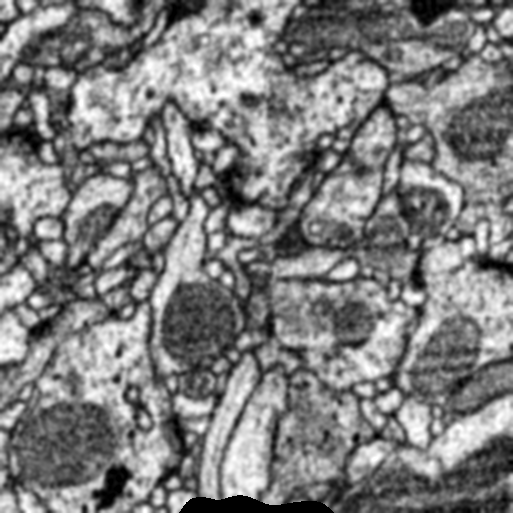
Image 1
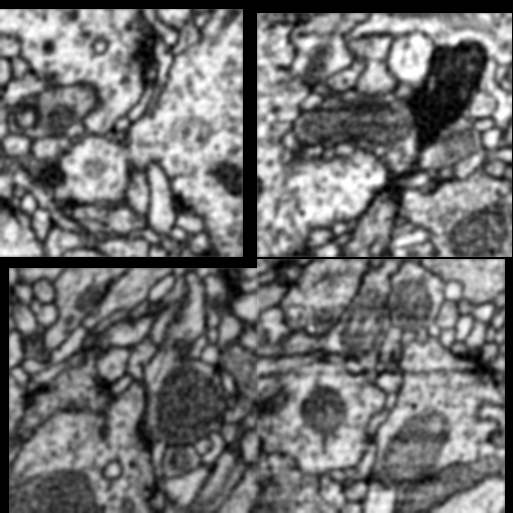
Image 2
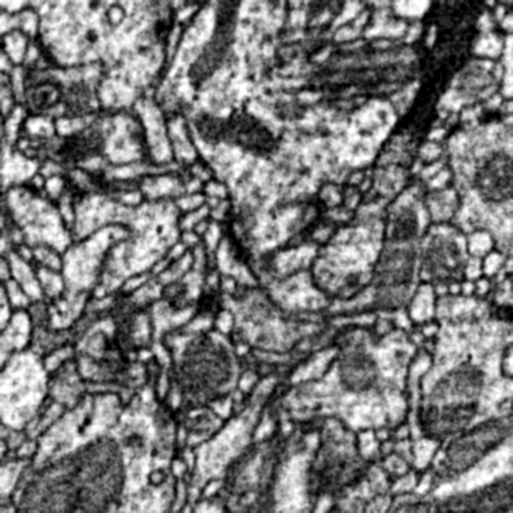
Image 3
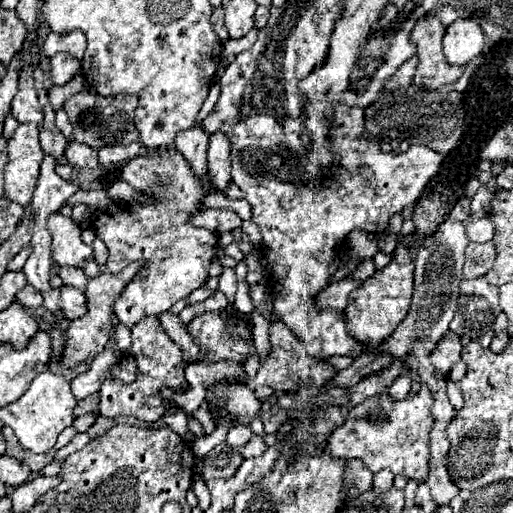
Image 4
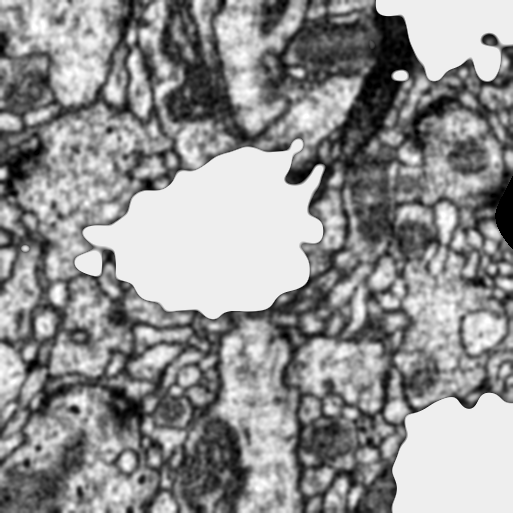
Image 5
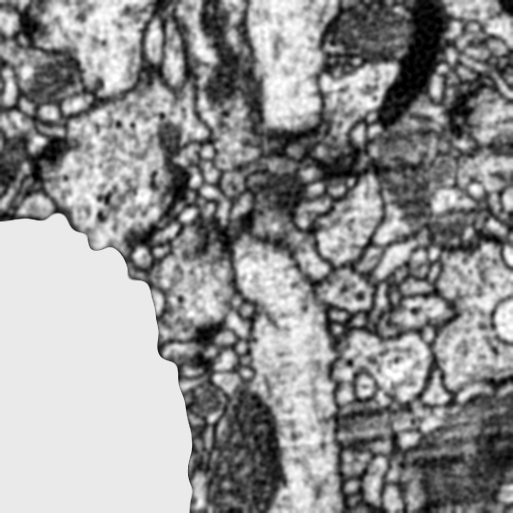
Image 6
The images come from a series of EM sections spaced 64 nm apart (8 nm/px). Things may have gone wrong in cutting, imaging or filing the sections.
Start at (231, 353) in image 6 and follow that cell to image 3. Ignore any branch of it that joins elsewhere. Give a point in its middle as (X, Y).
(223, 407)

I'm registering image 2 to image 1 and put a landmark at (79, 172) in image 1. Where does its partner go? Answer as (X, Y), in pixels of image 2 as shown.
(59, 240)

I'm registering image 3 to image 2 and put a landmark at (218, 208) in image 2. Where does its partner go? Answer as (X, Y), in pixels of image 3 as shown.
(243, 171)

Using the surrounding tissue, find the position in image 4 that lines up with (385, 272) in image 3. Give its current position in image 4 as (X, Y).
(413, 320)

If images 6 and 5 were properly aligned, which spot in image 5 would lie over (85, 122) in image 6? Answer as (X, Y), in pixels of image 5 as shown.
(54, 133)

